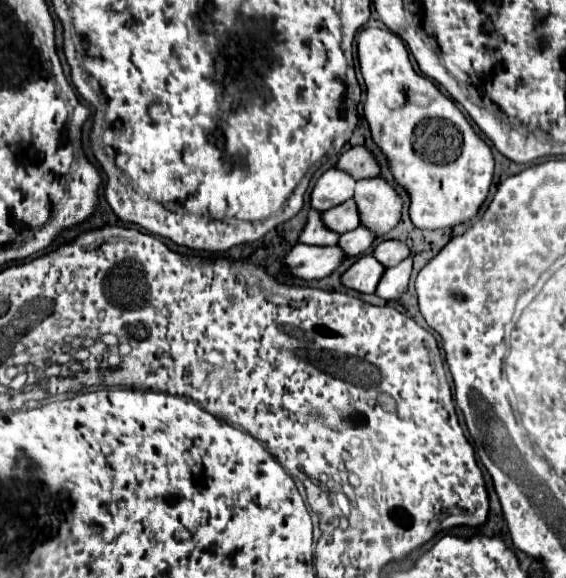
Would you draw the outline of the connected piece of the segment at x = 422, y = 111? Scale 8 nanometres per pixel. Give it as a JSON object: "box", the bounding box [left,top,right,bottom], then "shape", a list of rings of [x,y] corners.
{"box":[357,28,493,228],"shape":[[[367,28],[361,32],[357,40],[357,56],[361,74],[367,86],[367,98],[363,104],[365,118],[371,128],[371,138],[385,154],[389,162],[389,170],[399,186],[403,186],[411,198],[409,218],[417,228],[453,228],[465,224],[473,216],[477,216],[485,196],[489,194],[489,186],[493,180],[493,154],[491,148],[475,134],[471,124],[465,120],[461,110],[449,100],[445,94],[437,90],[437,86],[419,76],[411,62],[405,44],[389,30]]]}

